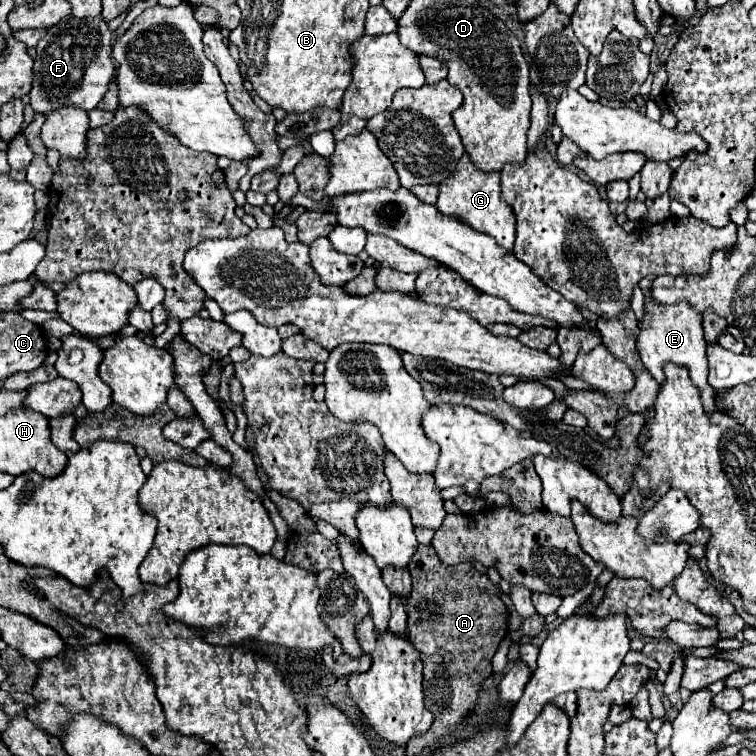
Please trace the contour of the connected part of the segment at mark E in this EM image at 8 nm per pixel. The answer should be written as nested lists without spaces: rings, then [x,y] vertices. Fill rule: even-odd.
[[[653,297],[645,299],[645,313],[639,323],[639,337],[637,337],[637,351],[643,359],[647,371],[657,379],[663,381],[663,363],[675,361],[677,365],[685,365],[691,373],[693,383],[701,389],[703,407],[707,413],[713,413],[715,407],[715,389],[707,383],[707,365],[705,365],[705,337],[701,329],[701,313],[697,313],[687,301],[679,301],[675,305],[661,305]]]

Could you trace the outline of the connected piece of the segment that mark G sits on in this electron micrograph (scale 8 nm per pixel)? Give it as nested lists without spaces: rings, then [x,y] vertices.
[[[465,153],[455,171],[441,181],[441,193],[437,199],[437,209],[443,215],[457,215],[461,217],[467,225],[471,225],[477,231],[483,231],[487,235],[491,235],[493,239],[497,239],[497,243],[501,247],[505,247],[507,251],[513,249],[513,241],[515,241],[515,215],[513,209],[509,209],[509,205],[501,199],[501,185],[499,185],[499,171],[479,171],[475,169],[475,165],[471,163],[469,155]]]

